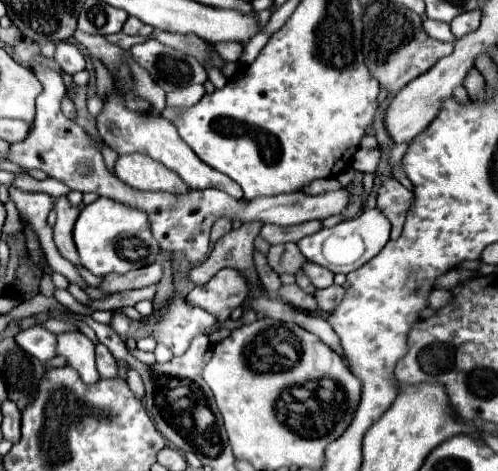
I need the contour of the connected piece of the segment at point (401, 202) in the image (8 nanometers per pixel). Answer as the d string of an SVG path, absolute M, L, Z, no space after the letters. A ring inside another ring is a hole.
M395 178L385 180L383 186L379 188L377 210L381 214L385 214L385 218L391 222L393 240L397 240L401 236L405 214L407 214L407 208L411 206L411 202L413 202L413 192L407 190L405 186L401 186Z

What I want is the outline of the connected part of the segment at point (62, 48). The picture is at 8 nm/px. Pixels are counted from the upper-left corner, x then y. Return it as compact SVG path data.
M65 40L65 42L59 42L57 44L57 50L55 50L55 60L59 62L61 70L65 74L77 74L81 70L85 70L87 66L87 56L85 56L85 50L75 44L73 40Z

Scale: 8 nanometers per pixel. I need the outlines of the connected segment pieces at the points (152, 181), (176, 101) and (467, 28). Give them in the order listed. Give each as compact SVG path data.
M143 154L119 156L115 162L115 174L125 184L147 192L155 192L155 190L167 190L175 194L189 192L189 186L183 184L183 180L175 172L167 170L163 164Z
M193 84L189 88L181 88L175 92L167 94L167 106L175 106L175 108L187 108L197 104L205 94L203 84Z
M473 10L473 12L459 14L459 16L453 18L453 22L451 22L451 32L455 34L455 38L461 38L461 36L477 30L479 20L481 20L481 10Z

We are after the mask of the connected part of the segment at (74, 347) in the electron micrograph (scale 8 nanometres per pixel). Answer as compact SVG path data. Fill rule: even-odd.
M81 332L59 334L57 342L59 342L59 356L67 360L67 366L79 372L85 384L95 384L95 380L101 378L95 366L95 346L85 334Z

